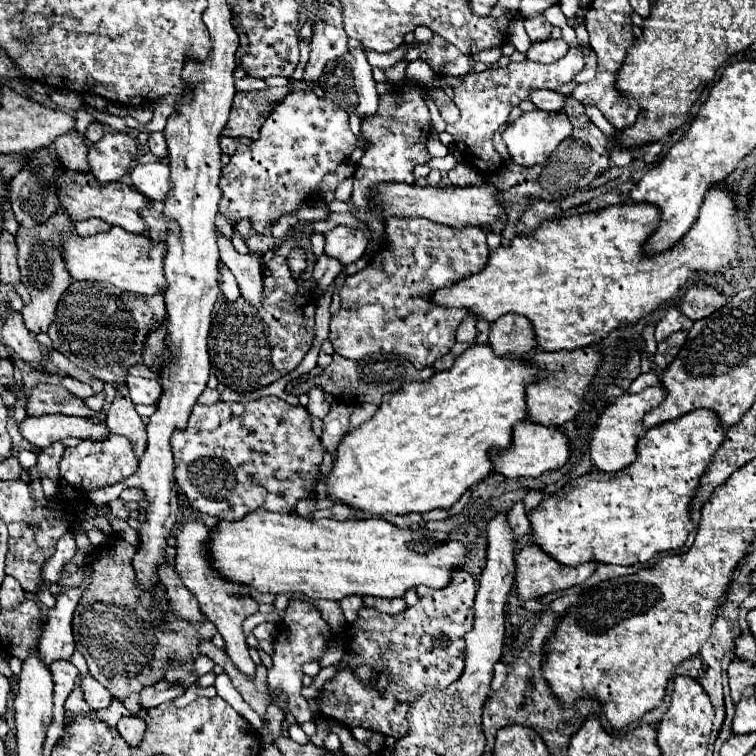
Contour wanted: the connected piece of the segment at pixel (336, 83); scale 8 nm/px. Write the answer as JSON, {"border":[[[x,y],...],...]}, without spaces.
{"border":[[[362,47],[348,49],[342,57],[328,61],[326,69],[318,81],[318,85],[324,89],[326,97],[332,99],[338,107],[342,107],[348,113],[356,113],[358,117],[366,117],[376,113],[378,109],[378,93],[376,93],[376,81],[372,79],[372,67],[366,59],[366,51]]]}

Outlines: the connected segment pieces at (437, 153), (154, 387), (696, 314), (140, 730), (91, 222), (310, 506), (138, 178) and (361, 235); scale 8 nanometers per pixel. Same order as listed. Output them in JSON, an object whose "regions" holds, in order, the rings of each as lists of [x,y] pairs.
{"regions":[[[[432,133],[430,139],[428,139],[428,153],[432,157],[444,157],[444,155],[448,155],[448,147],[440,143],[440,139],[438,139],[436,133]]],[[[128,377],[126,385],[128,385],[130,397],[134,403],[152,405],[152,403],[158,403],[158,399],[162,395],[162,385],[158,381],[150,381],[150,379],[142,379],[142,377]]],[[[694,283],[686,289],[682,299],[678,301],[678,308],[688,319],[698,321],[698,319],[712,315],[726,303],[728,303],[728,297],[722,295],[718,289],[714,289],[710,285]]],[[[124,717],[124,719],[118,721],[118,727],[116,727],[116,729],[118,729],[120,737],[122,737],[128,745],[138,747],[140,741],[142,741],[142,737],[144,737],[146,723],[144,723],[142,719],[138,719],[138,717]]],[[[84,219],[80,223],[76,223],[76,233],[80,237],[90,237],[90,235],[96,235],[96,233],[102,233],[104,229],[110,229],[110,225],[102,219]]],[[[310,497],[299,501],[296,505],[295,512],[302,516],[307,517],[316,510],[316,498]]],[[[146,163],[136,165],[130,173],[134,187],[152,201],[164,201],[168,195],[168,163]]],[[[338,225],[326,233],[324,253],[328,253],[330,257],[336,257],[344,265],[348,265],[364,255],[368,241],[370,241],[370,237],[366,231],[352,229],[348,225]]]]}

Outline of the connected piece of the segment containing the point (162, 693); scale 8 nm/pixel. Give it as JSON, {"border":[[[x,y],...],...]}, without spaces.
{"border":[[[158,681],[156,685],[150,685],[140,693],[140,707],[142,709],[152,709],[152,707],[158,707],[158,705],[182,695],[182,693],[184,693],[182,689],[170,687],[168,681]]]}

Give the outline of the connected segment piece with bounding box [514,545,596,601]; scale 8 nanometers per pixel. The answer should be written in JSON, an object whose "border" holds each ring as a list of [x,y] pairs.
{"border":[[[526,545],[520,549],[516,555],[516,575],[514,575],[514,585],[516,585],[516,595],[522,601],[528,599],[540,599],[546,593],[556,593],[562,589],[570,589],[574,585],[584,583],[596,569],[596,563],[582,563],[578,567],[562,567],[558,561],[548,557],[544,551],[536,549],[536,545]]]}

